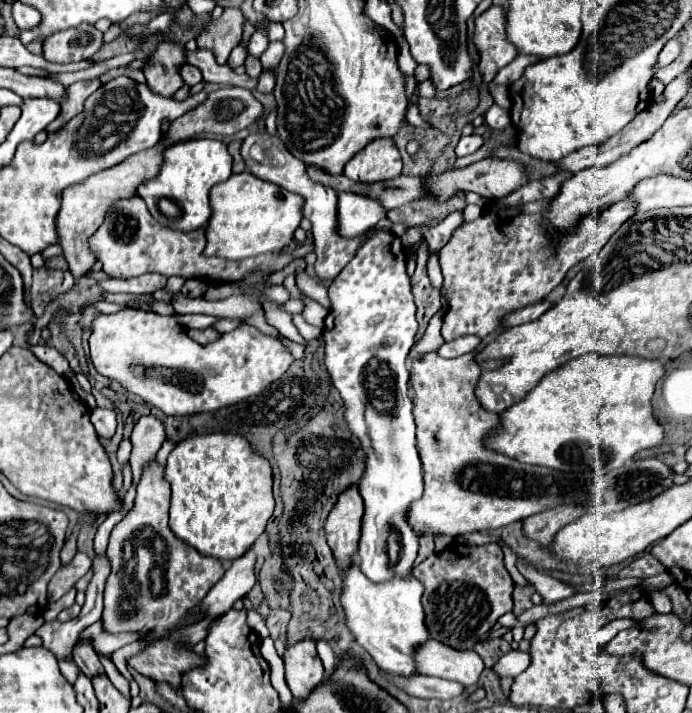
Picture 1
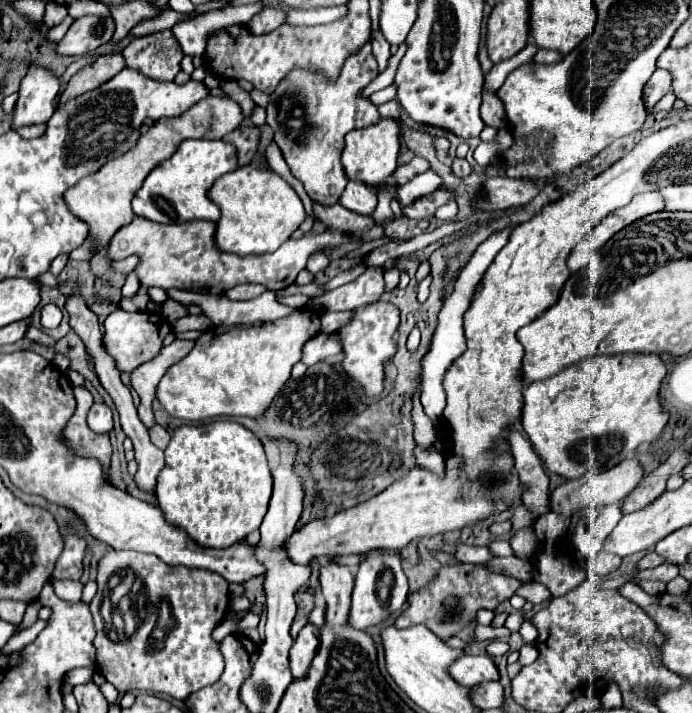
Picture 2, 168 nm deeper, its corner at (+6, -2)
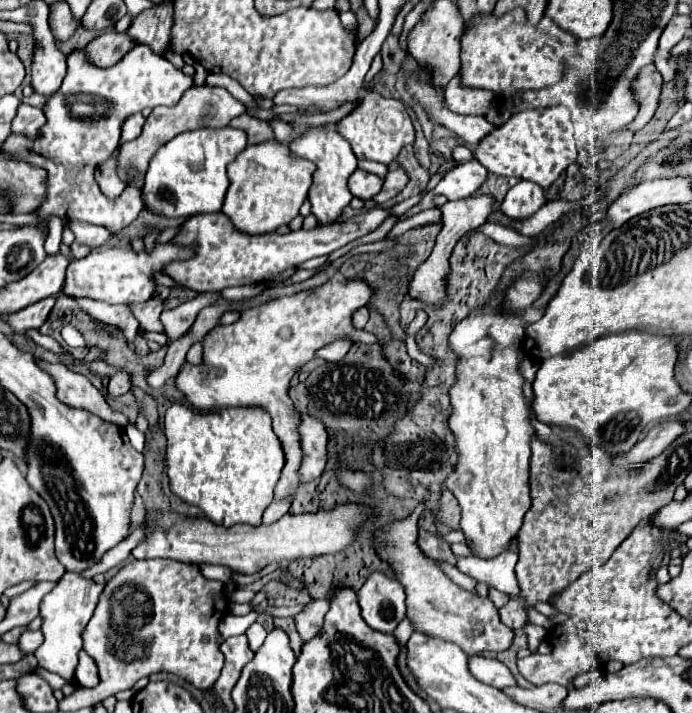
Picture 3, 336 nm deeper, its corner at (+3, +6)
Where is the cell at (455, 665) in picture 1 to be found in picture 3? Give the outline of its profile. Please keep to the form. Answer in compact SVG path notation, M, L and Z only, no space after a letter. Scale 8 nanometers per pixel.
M473 656L473 658L469 658L469 670L479 682L495 686L499 690L505 690L509 686L517 686L511 670L495 658Z

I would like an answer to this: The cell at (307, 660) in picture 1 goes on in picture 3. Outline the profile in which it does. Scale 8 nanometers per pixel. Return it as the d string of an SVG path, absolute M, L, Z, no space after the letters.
M311 600L303 612L299 612L295 616L295 622L297 622L297 632L301 634L303 642L315 638L319 634L319 630L323 628L323 620L325 620L325 614L329 610L329 600Z

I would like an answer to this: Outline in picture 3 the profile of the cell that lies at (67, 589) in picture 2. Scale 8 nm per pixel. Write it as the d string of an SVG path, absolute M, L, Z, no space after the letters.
M137 526L121 544L117 544L115 548L111 548L105 556L103 556L103 560L99 562L99 564L95 564L93 568L89 568L89 570L85 570L85 572L81 572L81 576L83 578L93 578L95 574L101 574L101 572L107 572L109 568L113 568L113 566L119 566L119 564L125 564L127 560L129 560L129 554L131 554L131 550L139 544L139 542L143 542L145 540L145 530L143 530L143 526Z

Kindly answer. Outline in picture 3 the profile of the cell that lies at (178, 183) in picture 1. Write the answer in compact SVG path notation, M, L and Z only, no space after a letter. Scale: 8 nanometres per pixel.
M199 128L175 136L167 146L161 146L153 156L145 174L143 202L155 214L167 218L189 218L203 212L219 212L225 192L229 188L227 164L247 146L243 130L227 128Z

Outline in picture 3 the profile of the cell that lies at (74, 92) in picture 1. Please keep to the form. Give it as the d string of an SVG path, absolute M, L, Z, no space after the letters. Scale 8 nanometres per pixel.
M105 32L87 44L87 54L93 64L109 68L133 48L133 40L125 32Z

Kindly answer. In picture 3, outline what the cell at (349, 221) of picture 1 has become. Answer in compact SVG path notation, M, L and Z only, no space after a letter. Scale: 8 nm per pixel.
M355 170L349 178L351 194L361 200L371 200L373 196L377 196L381 186L383 186L383 178L377 174L369 174L365 170Z

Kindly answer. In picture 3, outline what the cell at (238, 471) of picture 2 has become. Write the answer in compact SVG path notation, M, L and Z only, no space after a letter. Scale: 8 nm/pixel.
M171 404L165 414L167 436L167 476L171 490L185 502L201 508L205 516L219 526L251 524L259 526L265 508L271 504L275 486L285 466L285 454L277 434L271 428L271 416L263 408L215 408L211 412L195 410L189 404Z

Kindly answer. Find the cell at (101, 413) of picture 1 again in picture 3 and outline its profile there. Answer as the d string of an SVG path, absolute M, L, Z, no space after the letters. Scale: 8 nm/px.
M125 370L115 372L115 374L111 376L111 380L109 380L109 394L111 394L113 398L119 398L121 394L129 392L131 386L133 386L133 382L131 382L131 374L129 374L129 372L125 372Z

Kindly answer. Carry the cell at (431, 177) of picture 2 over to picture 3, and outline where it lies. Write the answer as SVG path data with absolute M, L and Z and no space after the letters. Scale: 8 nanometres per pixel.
M375 208L369 212L361 212L347 222L335 222L331 226L317 226L313 230L297 230L287 234L241 234L241 230L235 230L233 222L223 214L197 214L189 218L181 232L173 238L173 242L181 246L197 244L199 252L195 258L187 262L173 262L167 266L165 274L171 276L175 282L195 290L195 292L219 292L223 288L231 286L243 286L243 284L259 284L269 280L271 276L295 268L297 264L315 258L315 256L327 256L337 248L343 248L345 244L373 232L385 218L389 216L387 208Z

